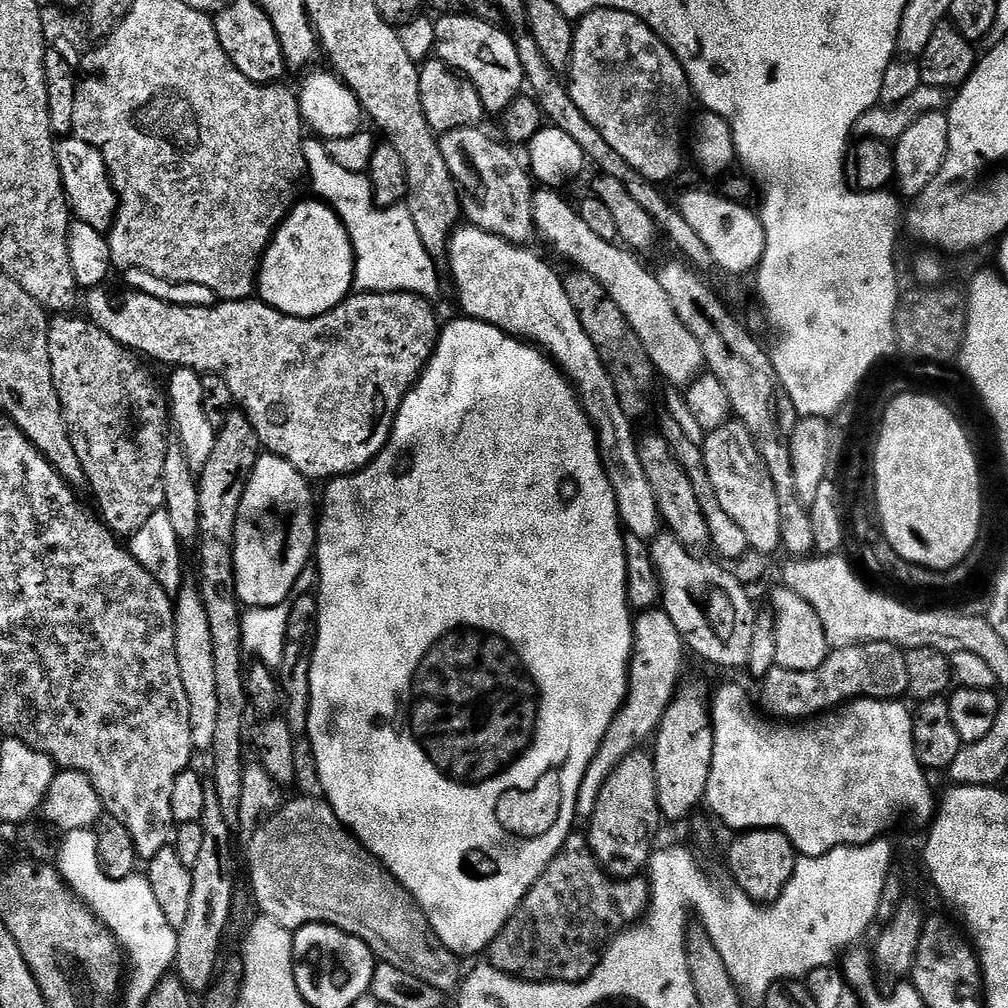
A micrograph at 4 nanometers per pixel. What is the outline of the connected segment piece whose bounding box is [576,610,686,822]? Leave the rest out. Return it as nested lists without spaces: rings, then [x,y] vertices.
[[[663,610],[641,612],[635,617],[632,625],[632,663],[628,666],[628,692],[624,695],[623,706],[610,722],[590,766],[586,766],[586,774],[582,778],[576,799],[576,814],[581,821],[592,819],[598,806],[598,794],[602,794],[606,778],[614,774],[622,758],[637,751],[638,746],[643,745],[640,743],[647,736],[649,739],[662,722],[666,706],[670,706],[670,702],[676,697],[676,689],[685,679],[684,656],[686,657],[684,640]]]

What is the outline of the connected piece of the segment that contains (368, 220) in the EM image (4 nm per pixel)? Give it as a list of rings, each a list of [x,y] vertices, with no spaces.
[[[308,138],[304,142],[304,160],[308,163],[307,179],[312,180],[312,188],[323,203],[329,204],[338,214],[338,218],[346,226],[352,249],[356,255],[356,292],[409,292],[415,296],[423,296],[425,300],[435,301],[440,292],[440,272],[436,269],[437,261],[422,246],[422,238],[418,238],[418,229],[414,227],[414,218],[410,218],[410,210],[403,203],[392,208],[377,208],[372,200],[372,187],[367,175],[362,172],[342,170],[334,158],[330,158],[327,147],[319,139]]]

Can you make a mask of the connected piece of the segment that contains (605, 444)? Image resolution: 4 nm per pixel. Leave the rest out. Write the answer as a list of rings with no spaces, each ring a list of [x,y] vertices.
[[[457,227],[448,241],[446,261],[456,283],[456,296],[464,311],[461,313],[467,319],[481,320],[501,328],[539,348],[568,377],[596,432],[596,444],[600,447],[600,457],[614,490],[623,531],[651,542],[660,535],[662,521],[650,481],[642,470],[642,458],[638,458],[638,436],[632,433],[634,422],[626,410],[622,410],[614,382],[610,374],[606,374],[606,366],[602,366],[594,342],[590,342],[586,330],[582,330],[582,322],[578,322],[578,310],[574,310],[570,294],[566,294],[564,276],[556,273],[532,250],[528,246],[511,244],[481,228]]]

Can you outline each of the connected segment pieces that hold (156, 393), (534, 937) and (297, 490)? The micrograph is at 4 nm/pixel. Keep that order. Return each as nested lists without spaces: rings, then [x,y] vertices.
[[[56,314],[48,322],[48,341],[50,342],[50,370],[54,374],[54,386],[62,406],[64,421],[70,434],[70,442],[74,442],[74,454],[78,454],[78,462],[82,462],[82,470],[88,479],[87,487],[92,488],[94,495],[100,499],[99,519],[111,532],[120,538],[130,538],[135,534],[154,513],[164,507],[164,483],[162,482],[162,466],[166,466],[166,450],[170,439],[170,413],[168,411],[168,397],[165,389],[152,377],[149,365],[137,353],[129,352],[110,334],[106,334],[97,324],[87,318],[75,320],[72,314]]]
[[[573,834],[566,838],[566,842],[558,850],[558,854],[550,862],[550,866],[546,866],[546,870],[538,878],[538,882],[534,882],[534,886],[530,886],[528,893],[524,895],[524,900],[516,907],[516,913],[506,922],[506,926],[502,926],[502,930],[492,940],[486,949],[487,963],[497,968],[499,972],[504,972],[508,976],[518,980],[528,980],[532,984],[580,984],[586,978],[590,978],[592,971],[600,965],[600,958],[605,948],[608,947],[610,941],[619,936],[625,928],[637,923],[648,911],[648,901],[650,899],[650,889],[648,881],[643,875],[632,877],[631,880],[618,880],[614,876],[608,875],[604,867],[596,860],[596,856],[592,853],[592,848],[588,844],[587,835]]]
[[[262,454],[256,459],[250,482],[242,494],[242,506],[238,506],[238,522],[234,538],[234,566],[236,567],[236,589],[240,604],[245,609],[273,608],[285,603],[294,593],[294,582],[298,574],[309,567],[316,550],[318,531],[318,504],[312,501],[313,485],[286,458]]]

